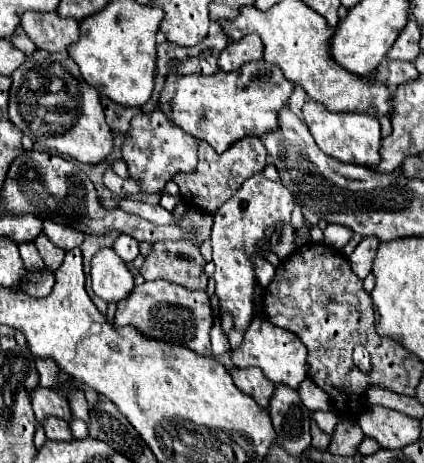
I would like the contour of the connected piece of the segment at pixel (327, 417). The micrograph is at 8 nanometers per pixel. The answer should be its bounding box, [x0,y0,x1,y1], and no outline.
[313,411,334,435]

